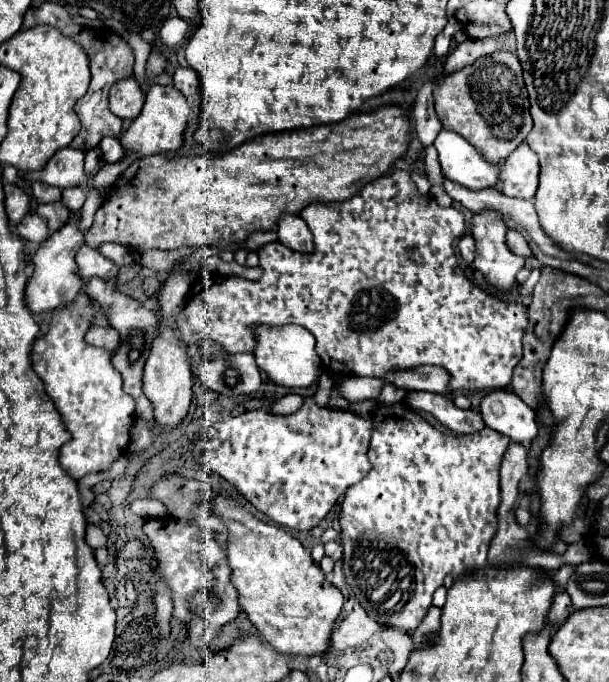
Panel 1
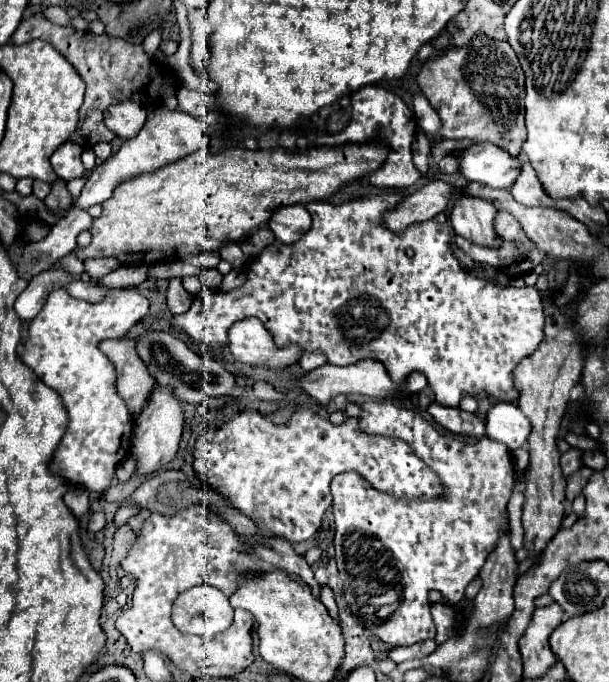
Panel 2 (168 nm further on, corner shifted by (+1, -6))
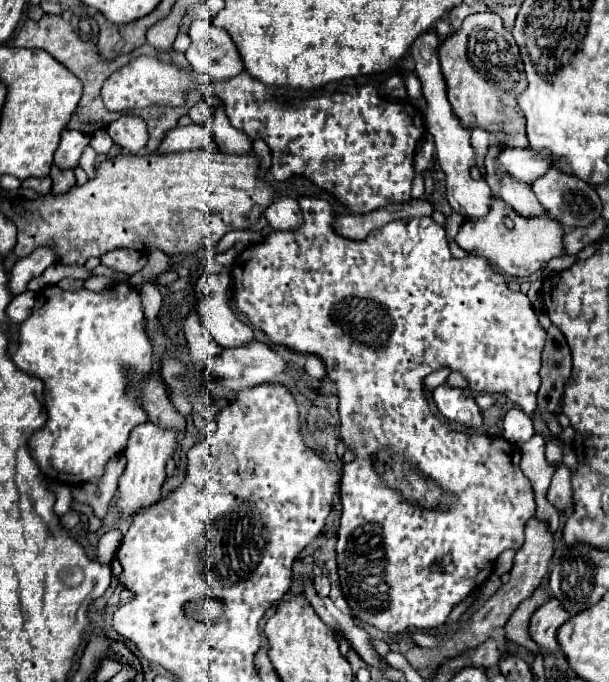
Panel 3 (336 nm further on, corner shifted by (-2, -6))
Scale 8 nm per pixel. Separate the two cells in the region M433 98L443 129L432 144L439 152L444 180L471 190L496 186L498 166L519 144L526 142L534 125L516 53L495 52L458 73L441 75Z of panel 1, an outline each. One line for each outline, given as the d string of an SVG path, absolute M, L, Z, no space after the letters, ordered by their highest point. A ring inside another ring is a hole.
M495 52L458 73L441 75L438 87L433 91L433 98L435 112L443 128L461 135L481 153L485 161L494 166L500 166L519 144L526 142L527 135L533 129L529 95L516 53Z
M441 129L432 144L439 152L444 180L471 190L494 187L499 182L498 166L485 161L481 153L455 131Z

